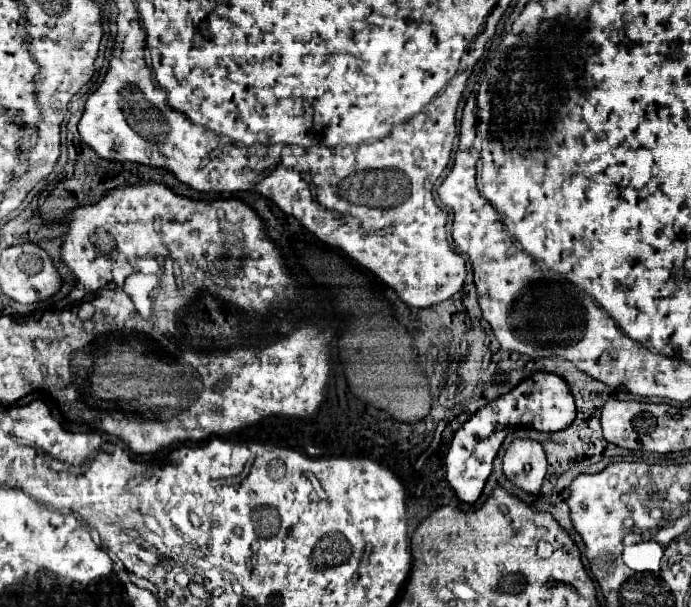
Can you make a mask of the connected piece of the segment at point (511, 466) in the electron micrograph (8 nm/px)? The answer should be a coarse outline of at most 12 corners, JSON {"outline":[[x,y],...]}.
{"outline":[[514,440],[504,454],[504,476],[538,494],[546,456],[534,440]]}

